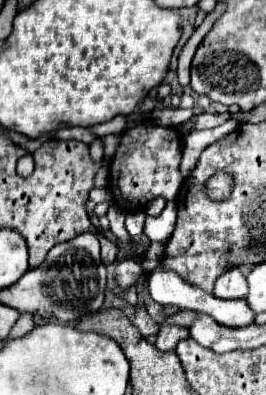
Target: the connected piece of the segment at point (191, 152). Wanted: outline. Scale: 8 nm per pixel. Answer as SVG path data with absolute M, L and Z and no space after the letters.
M225 121L223 125L215 127L215 129L205 129L205 131L193 131L187 133L183 137L183 159L181 159L181 175L183 179L191 175L191 171L195 169L199 155L203 153L203 149L207 149L211 143L215 143L217 139L229 135L239 123L237 121Z

